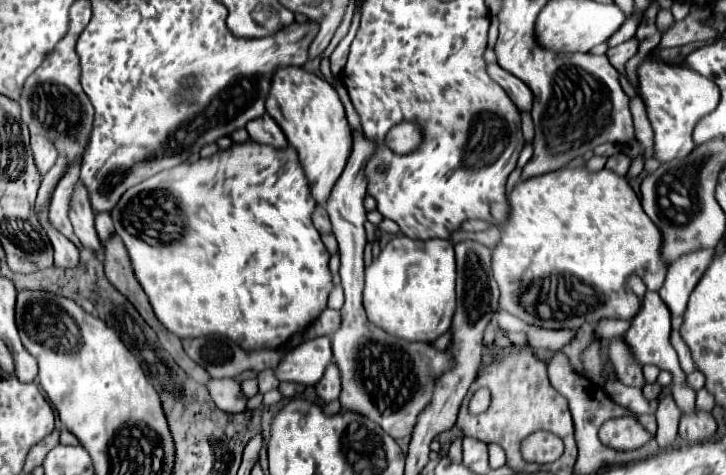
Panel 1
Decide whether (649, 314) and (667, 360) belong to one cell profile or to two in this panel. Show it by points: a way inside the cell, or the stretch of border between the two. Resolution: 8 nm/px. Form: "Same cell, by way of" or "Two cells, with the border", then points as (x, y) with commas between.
Same cell, by way of (651, 324)

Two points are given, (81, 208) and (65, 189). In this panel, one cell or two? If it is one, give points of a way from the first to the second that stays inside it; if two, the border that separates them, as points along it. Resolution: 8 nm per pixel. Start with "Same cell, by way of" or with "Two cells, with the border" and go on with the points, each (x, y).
Two cells, with the border (79, 244), (78, 237), (74, 234), (73, 226), (70, 222), (69, 209), (71, 197), (74, 197), (75, 189), (80, 182)

